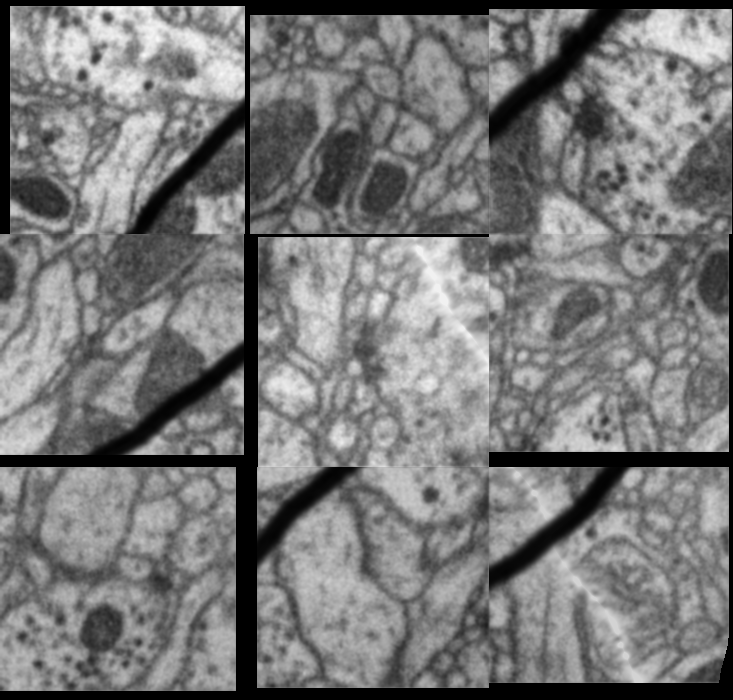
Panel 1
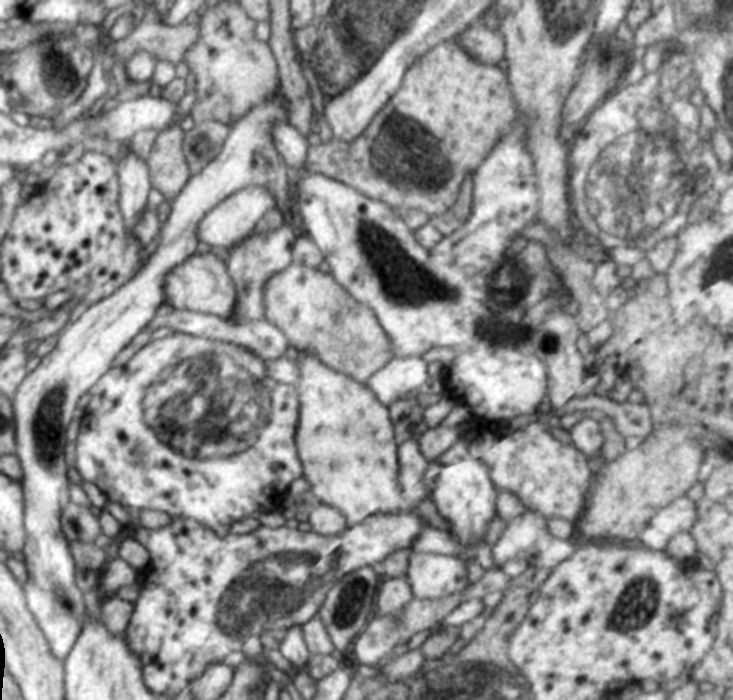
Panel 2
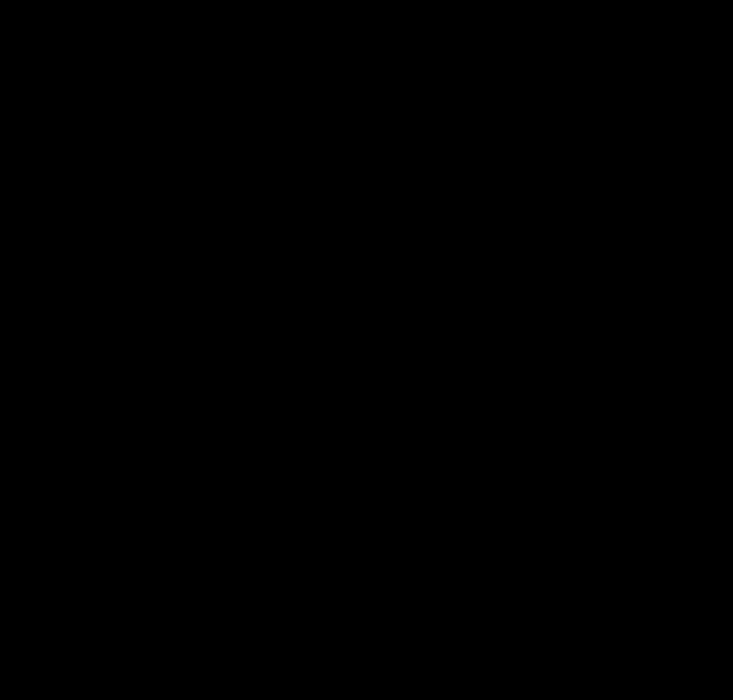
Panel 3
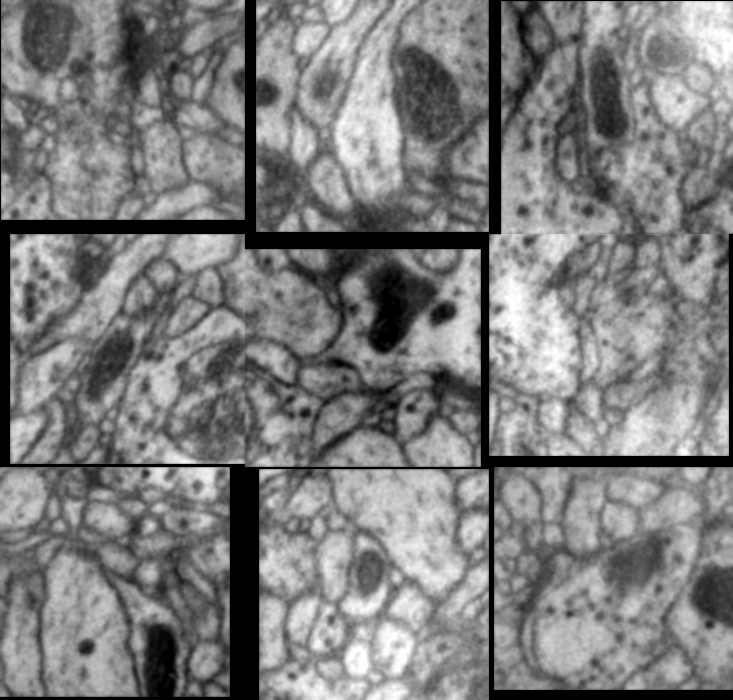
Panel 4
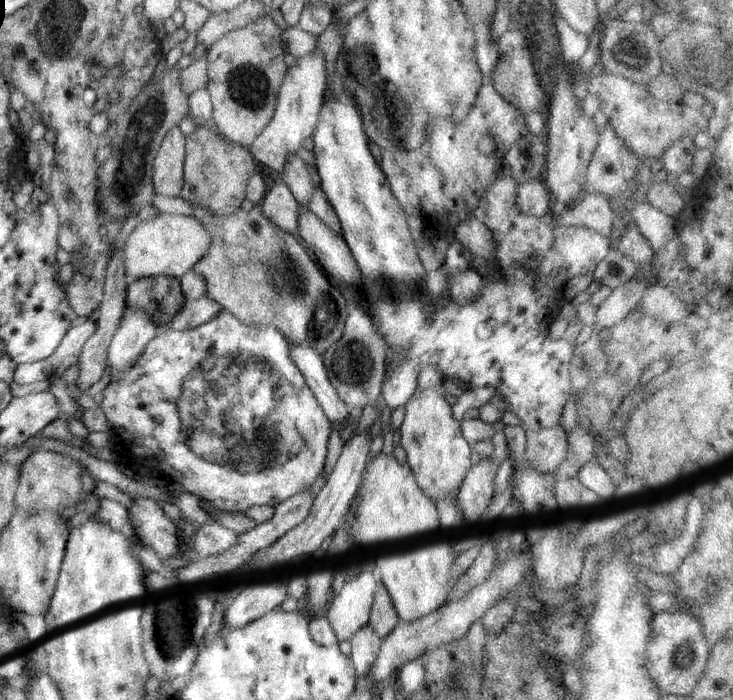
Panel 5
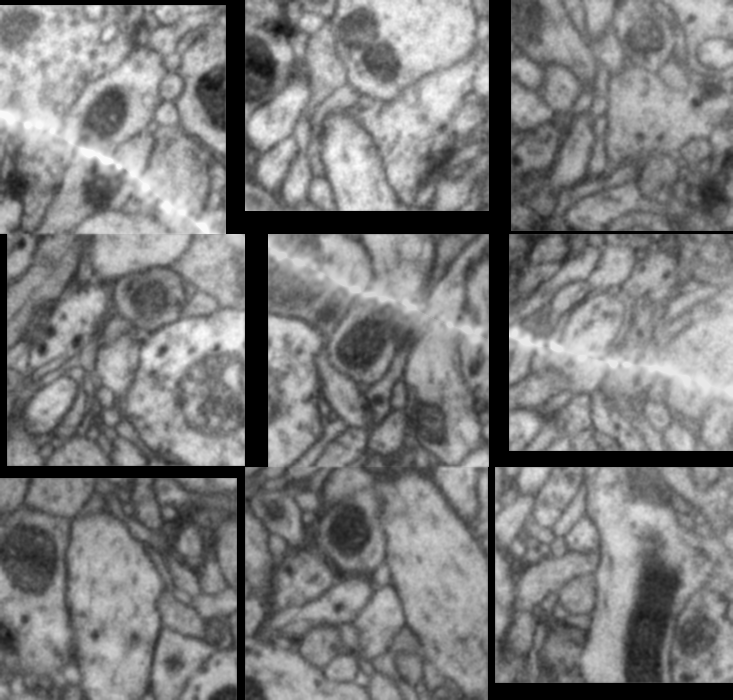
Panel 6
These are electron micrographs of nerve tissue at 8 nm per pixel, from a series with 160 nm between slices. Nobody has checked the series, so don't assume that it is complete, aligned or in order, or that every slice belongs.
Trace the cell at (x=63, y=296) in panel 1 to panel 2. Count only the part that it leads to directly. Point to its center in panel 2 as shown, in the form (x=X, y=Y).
(x=45, y=400)

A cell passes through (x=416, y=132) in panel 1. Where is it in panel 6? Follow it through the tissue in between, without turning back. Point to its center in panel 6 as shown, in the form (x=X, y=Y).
(x=456, y=475)

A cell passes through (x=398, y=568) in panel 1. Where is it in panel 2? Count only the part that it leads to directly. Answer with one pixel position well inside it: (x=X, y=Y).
(x=314, y=311)

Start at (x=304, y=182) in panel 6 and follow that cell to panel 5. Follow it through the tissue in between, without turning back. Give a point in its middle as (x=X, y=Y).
(x=297, y=178)

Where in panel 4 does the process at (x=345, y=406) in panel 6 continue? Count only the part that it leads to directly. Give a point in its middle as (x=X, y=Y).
(x=276, y=359)

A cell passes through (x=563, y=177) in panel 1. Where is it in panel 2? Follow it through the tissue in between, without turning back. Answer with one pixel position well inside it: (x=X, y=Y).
(x=116, y=615)

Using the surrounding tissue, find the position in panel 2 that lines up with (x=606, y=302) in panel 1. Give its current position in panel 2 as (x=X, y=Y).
(x=95, y=73)

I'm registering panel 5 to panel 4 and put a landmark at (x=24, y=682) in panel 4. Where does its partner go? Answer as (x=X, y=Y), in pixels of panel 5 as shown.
(x=27, y=667)

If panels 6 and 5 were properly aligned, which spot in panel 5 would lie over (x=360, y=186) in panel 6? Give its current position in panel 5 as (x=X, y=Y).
(x=369, y=229)

